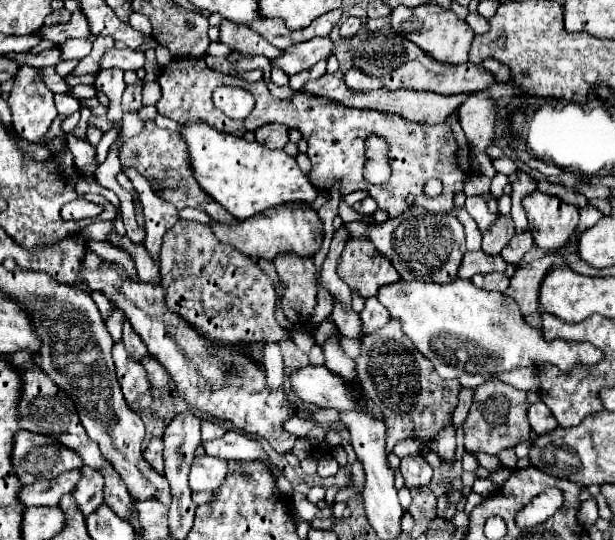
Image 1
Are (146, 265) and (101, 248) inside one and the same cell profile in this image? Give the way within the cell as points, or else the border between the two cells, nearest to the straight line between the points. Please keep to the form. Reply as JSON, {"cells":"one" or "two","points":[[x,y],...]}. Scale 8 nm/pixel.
{"cells":"two","points":[[108,240],[112,244],[120,245],[125,251],[129,252],[129,255],[131,255],[132,260],[135,262],[140,280]]}

